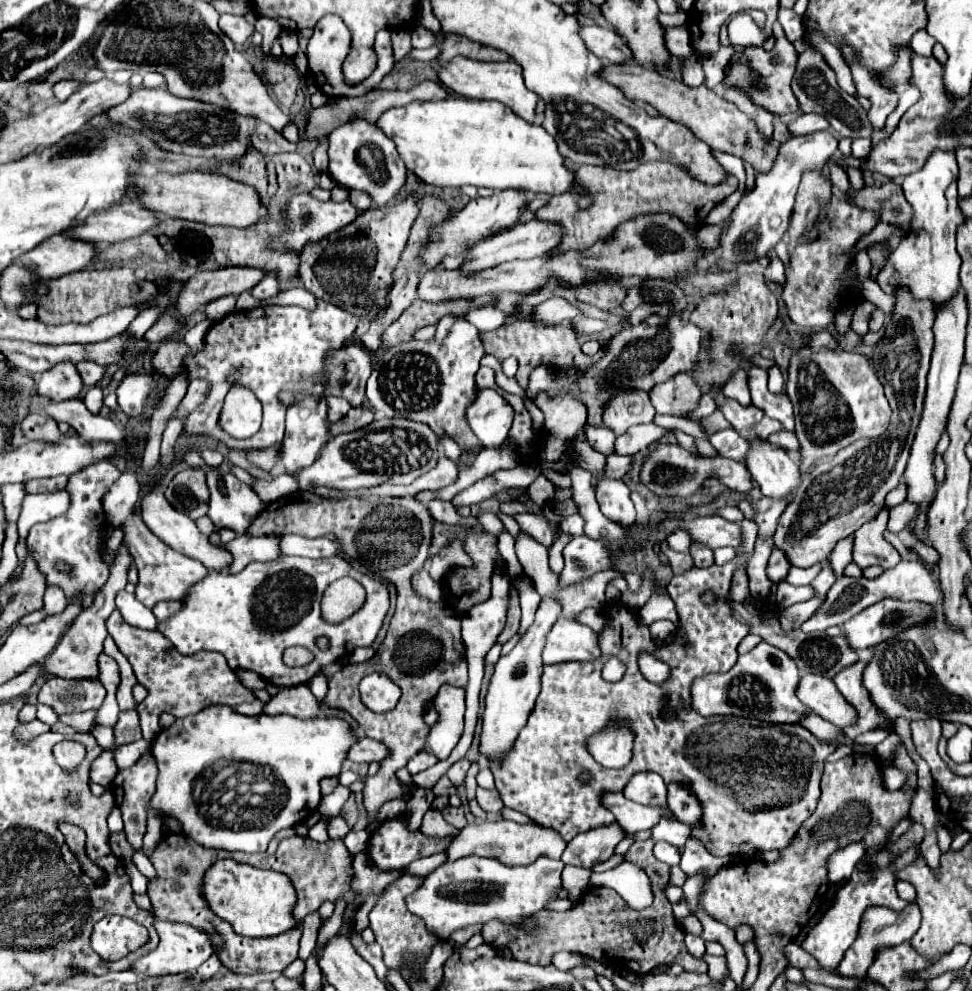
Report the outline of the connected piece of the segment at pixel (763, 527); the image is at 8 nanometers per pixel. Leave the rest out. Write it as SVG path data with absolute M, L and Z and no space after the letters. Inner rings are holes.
M761 496L759 500L747 500L741 498L735 502L735 506L745 514L745 518L753 518L759 526L759 536L773 536L779 516L783 514L787 502L781 498L767 498Z

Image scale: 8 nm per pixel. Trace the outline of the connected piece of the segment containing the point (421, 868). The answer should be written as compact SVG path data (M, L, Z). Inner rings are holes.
M437 852L433 856L427 856L427 858L421 858L421 860L415 860L407 866L405 872L409 874L419 874L419 876L427 876L431 870L439 868L441 864L447 862L447 852Z

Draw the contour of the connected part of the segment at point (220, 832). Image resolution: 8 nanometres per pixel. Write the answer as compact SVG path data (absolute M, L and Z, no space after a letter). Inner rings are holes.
M207 706L203 708L201 712L193 714L193 716L185 716L185 718L177 718L173 722L173 726L165 728L159 732L159 736L155 738L153 746L151 746L151 752L157 760L157 768L159 768L159 776L157 776L157 792L153 794L153 806L159 808L161 812L165 814L173 814L181 824L183 824L183 830L187 836L195 838L199 844L207 846L207 848L217 848L217 850L241 850L241 852L265 852L267 850L267 844L271 842L271 838L283 830L283 828L291 828L291 826L297 826L299 822L303 822L309 812L315 812L319 802L321 802L321 792L319 792L319 780L323 776L337 776L341 772L341 764L345 760L345 754L349 750L349 746L353 744L353 734L349 730L349 726L343 722L343 720L337 720L337 718L317 718L317 720L299 720L299 718L291 718L291 716L269 716L269 714L261 714L261 716L243 716L243 714L237 714L231 706ZM241 764L267 764L267 782L269 782L269 790L267 794L255 794L253 788L243 788L241 784L241 772L245 770L239 770Z

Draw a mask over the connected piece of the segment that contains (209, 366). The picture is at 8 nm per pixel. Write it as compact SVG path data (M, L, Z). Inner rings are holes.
M319 302L315 312L303 310L299 306L259 306L255 310L245 310L243 314L229 314L223 320L215 322L211 330L205 336L203 348L195 354L187 354L187 346L183 342L161 342L157 344L157 350L153 354L153 370L163 380L171 380L181 366L187 366L189 378L203 376L211 382L211 392L203 406L199 406L195 412L191 412L185 420L187 434L203 434L211 436L219 442L223 442L231 450L251 450L251 448L269 448L283 440L285 432L285 406L277 402L277 392L287 382L301 382L307 378L315 378L317 382L307 392L299 394L303 398L305 394L321 396L323 384L321 380L321 366L323 358L329 350L337 350L345 344L345 340L351 338L357 322L361 318L367 318L369 310L365 314L349 314L337 306L331 306L327 302ZM231 384L245 384L249 386L259 402L263 404L263 422L261 430L253 434L247 440L229 438L229 434L219 424L219 414L223 406L223 398Z

